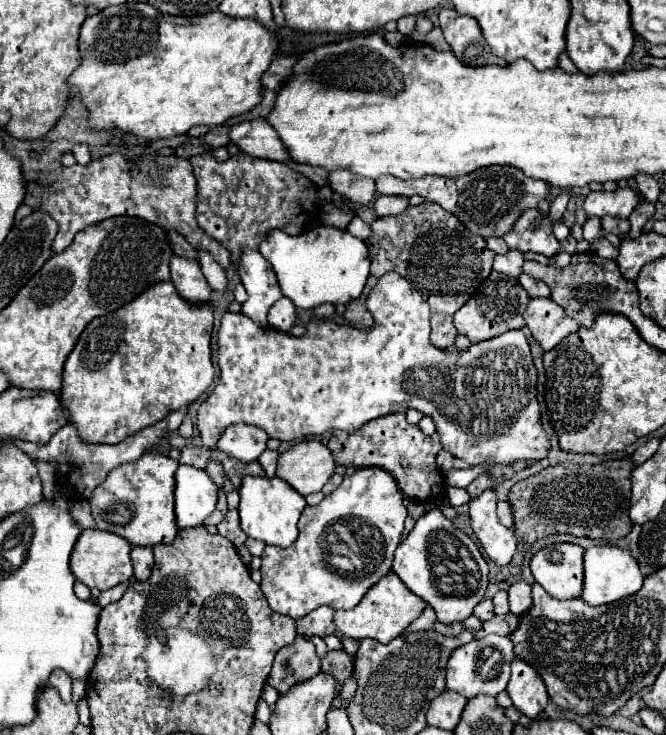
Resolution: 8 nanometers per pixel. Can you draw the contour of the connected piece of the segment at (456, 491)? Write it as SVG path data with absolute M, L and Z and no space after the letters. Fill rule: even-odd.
M447 488L447 498L449 498L449 504L451 506L463 506L463 504L469 504L469 496L467 496L467 492L465 492L465 488Z

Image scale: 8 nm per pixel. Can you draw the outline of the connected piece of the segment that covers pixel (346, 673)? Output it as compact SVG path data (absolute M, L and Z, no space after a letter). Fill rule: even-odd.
M329 650L321 658L321 672L335 678L335 698L333 706L341 706L341 690L353 672L353 658L345 650Z

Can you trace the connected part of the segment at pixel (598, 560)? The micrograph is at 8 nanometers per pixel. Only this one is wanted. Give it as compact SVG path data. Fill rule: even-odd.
M593 546L585 550L585 580L583 580L581 598L587 604L591 606L611 604L615 600L621 600L639 592L641 586L643 586L643 574L639 572L639 566L635 558L629 554L629 550L623 550L617 546Z

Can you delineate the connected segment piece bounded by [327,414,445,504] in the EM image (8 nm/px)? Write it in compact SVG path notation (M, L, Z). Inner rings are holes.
M387 414L387 416L375 418L355 432L335 430L327 446L337 464L343 464L349 468L375 466L375 468L387 470L395 478L401 492L415 502L425 504L445 492L445 476L435 462L439 450L443 450L439 442L439 432L435 432L433 436L423 434L423 430L417 424L409 424L405 420L405 414ZM403 460L407 460L407 466L401 464Z

